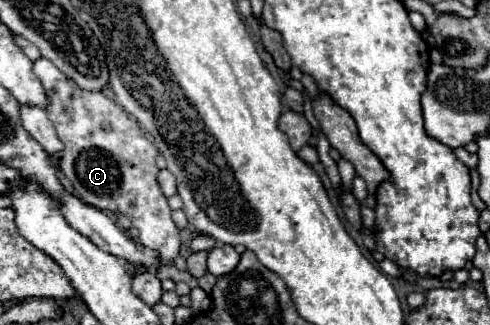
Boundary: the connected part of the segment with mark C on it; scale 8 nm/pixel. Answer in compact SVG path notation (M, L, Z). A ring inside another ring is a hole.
M39 58L37 62L33 62L33 72L41 80L43 90L49 98L49 104L45 110L49 114L49 120L55 126L57 138L63 144L63 156L57 158L57 166L65 174L65 178L73 184L79 198L85 204L95 206L99 210L109 210L109 212L127 216L133 222L133 226L139 230L139 242L151 250L159 250L159 258L163 262L171 262L179 254L179 246L181 246L179 228L175 226L167 198L163 196L157 184L159 168L155 164L155 158L159 150L153 146L153 140L149 138L149 134L141 130L137 120L129 116L119 104L115 104L115 100L111 100L105 92L81 90L71 78L67 78L61 70L57 70L57 66L53 66L47 58Z

